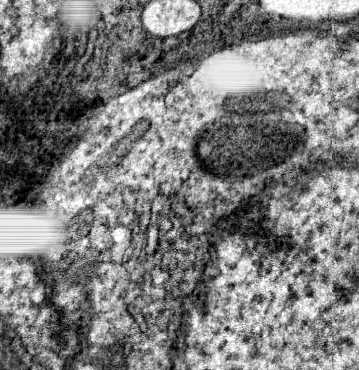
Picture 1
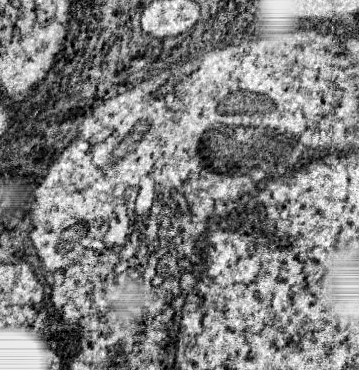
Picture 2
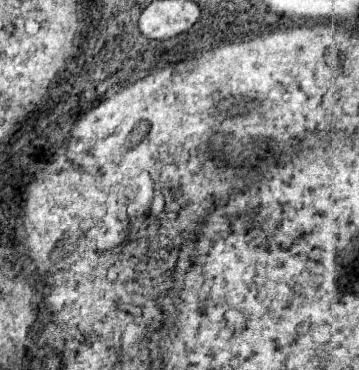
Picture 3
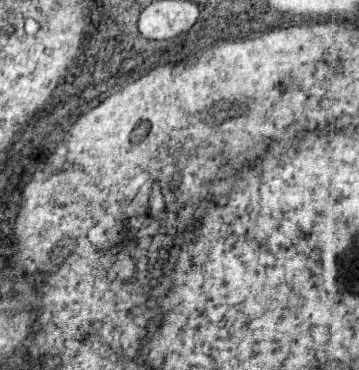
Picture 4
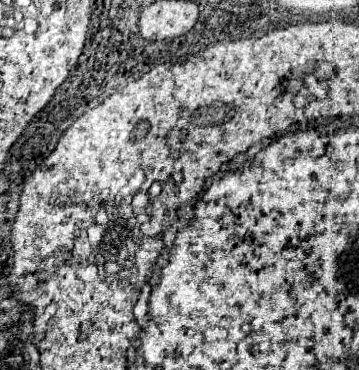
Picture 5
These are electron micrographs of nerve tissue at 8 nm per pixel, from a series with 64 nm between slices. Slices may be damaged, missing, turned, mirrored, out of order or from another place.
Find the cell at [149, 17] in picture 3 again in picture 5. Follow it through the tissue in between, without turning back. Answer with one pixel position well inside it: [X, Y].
[164, 21]

